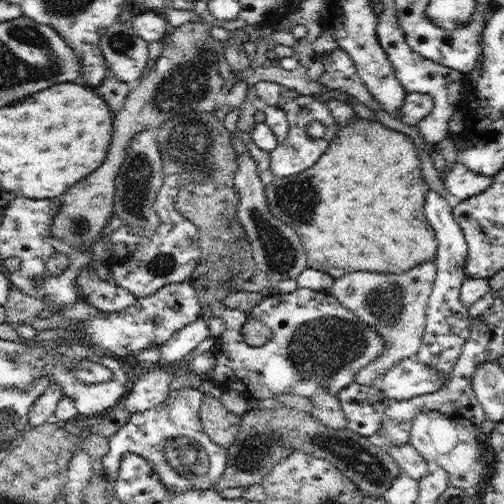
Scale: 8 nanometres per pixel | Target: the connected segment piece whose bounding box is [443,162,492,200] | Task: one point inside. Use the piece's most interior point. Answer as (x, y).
(461, 182)

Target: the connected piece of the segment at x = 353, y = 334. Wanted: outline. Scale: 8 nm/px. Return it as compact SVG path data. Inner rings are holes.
M297 288L289 293L275 291L268 297L263 297L250 312L239 309L231 309L218 302L210 308L208 313L211 317L222 318L226 330L217 339L214 348L216 366L211 369L209 380L218 383L224 390L237 389L244 399L250 403L257 403L263 399L274 399L274 396L301 396L310 399L316 394L326 392L330 395L338 395L342 388L356 381L356 374L373 362L380 353L385 350L385 343L366 322L356 318L350 310L342 306L336 296L332 296L328 290L312 290L308 288ZM246 313L252 317L262 320L270 330L272 338L264 346L248 346L242 340L242 326L246 322Z

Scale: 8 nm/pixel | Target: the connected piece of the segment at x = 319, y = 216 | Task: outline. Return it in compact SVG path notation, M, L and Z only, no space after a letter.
M357 117L354 122L346 125L347 126L344 127L339 126L335 138L330 140L326 152L322 154L314 165L306 167L301 173L275 178L272 183L265 186L270 212L272 212L276 218L280 219L280 222L292 226L292 228L298 232L300 242L302 242L302 246L304 246L306 252L307 268L322 270L322 272L326 272L328 276L332 276L334 279L356 271L402 274L402 272L408 272L408 270L420 266L422 262L426 262L426 260L430 260L430 258L435 258L438 250L438 241L436 240L432 225L428 222L426 216L424 216L424 194L426 194L426 188L428 188L428 186L426 186L424 180L420 180L420 178L422 178L422 168L420 168L420 164L422 165L422 163L412 139L406 134L385 127L384 124L378 120L373 121Z

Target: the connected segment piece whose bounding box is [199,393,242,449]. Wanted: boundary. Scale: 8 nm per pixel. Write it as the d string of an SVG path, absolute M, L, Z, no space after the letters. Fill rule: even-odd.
M203 393L199 417L206 434L225 449L234 443L242 426L242 416L228 412L220 400L206 393Z

